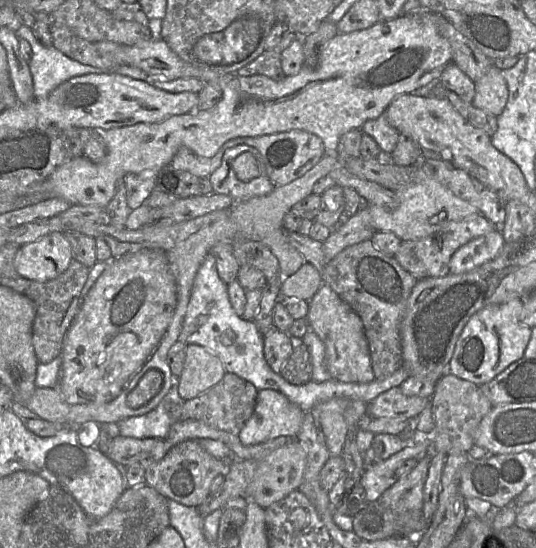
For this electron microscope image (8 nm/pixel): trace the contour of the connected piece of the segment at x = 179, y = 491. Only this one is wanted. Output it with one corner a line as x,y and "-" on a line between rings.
185,440
173,446
159,461
145,470
145,483
167,499
180,504
198,507
210,494
213,479
219,475
226,475
227,461
217,459
206,452
198,440

